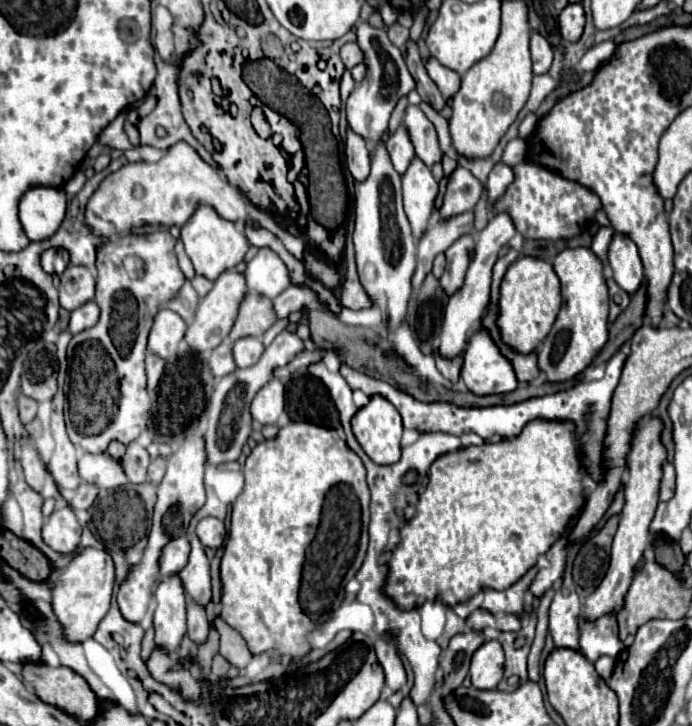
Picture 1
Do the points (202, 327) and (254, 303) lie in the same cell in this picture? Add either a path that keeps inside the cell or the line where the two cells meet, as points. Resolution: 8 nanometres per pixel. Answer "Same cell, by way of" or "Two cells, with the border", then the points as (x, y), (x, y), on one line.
Two cells, with the border (228, 339), (232, 327), (236, 324), (240, 305), (242, 304), (242, 301), (244, 301), (244, 299), (246, 298), (246, 295), (248, 294), (249, 290)

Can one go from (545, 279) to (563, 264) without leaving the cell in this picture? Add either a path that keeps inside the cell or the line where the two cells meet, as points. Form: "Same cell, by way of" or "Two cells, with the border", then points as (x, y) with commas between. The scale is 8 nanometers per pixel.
Two cells, with the border (535, 351), (539, 350), (540, 343), (550, 333), (562, 304), (560, 278), (556, 275), (551, 262)

